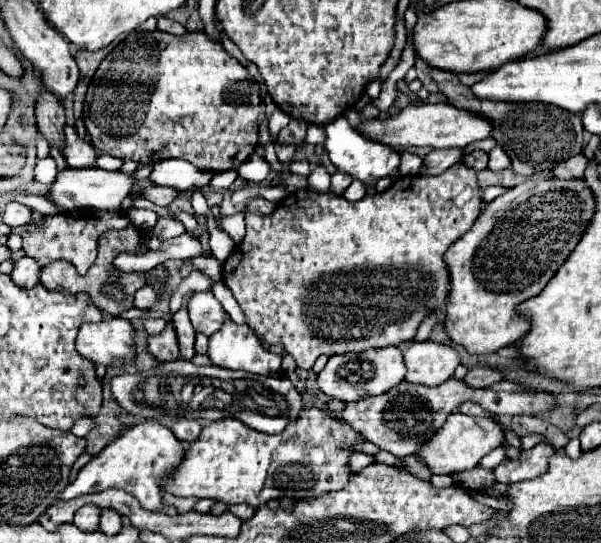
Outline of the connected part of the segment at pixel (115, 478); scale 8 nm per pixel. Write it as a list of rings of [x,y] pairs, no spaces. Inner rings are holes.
[[[145,418],[143,422],[137,422],[129,426],[123,434],[119,434],[109,446],[105,446],[97,456],[91,458],[91,462],[77,474],[77,480],[71,482],[59,498],[69,500],[81,494],[89,492],[101,492],[107,488],[119,488],[129,492],[133,498],[141,502],[141,506],[149,512],[163,512],[167,516],[177,516],[179,510],[175,506],[165,504],[165,488],[161,486],[161,480],[175,472],[175,468],[185,460],[185,448],[189,442],[179,440],[167,426],[153,418]]]

